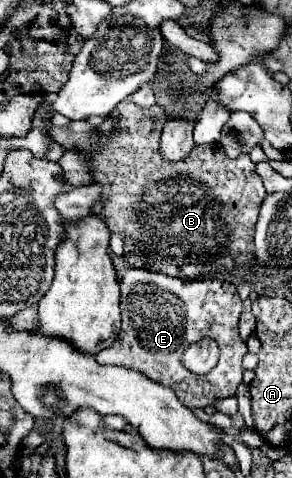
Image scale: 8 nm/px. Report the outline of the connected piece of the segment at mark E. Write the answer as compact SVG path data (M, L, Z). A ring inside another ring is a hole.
M219 278L205 280L181 280L181 286L167 284L163 290L153 292L135 290L121 298L121 330L113 346L97 354L101 364L117 364L139 370L147 378L169 386L187 408L205 408L215 400L233 396L241 384L241 358L247 354L247 346L241 342L237 322L241 316L241 300L235 284ZM201 338L211 338L221 350L217 366L209 374L193 374L181 364L181 352Z

